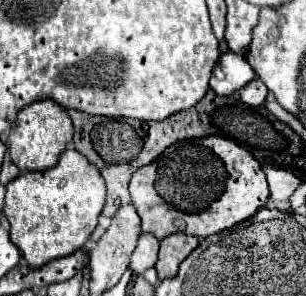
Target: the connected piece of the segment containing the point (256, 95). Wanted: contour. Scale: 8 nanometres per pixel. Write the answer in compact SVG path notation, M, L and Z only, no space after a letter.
M255 79L255 81L247 83L247 85L239 91L239 95L241 95L241 101L243 101L243 103L247 103L247 105L251 105L251 107L259 107L259 105L265 103L267 87L265 87L259 79Z

